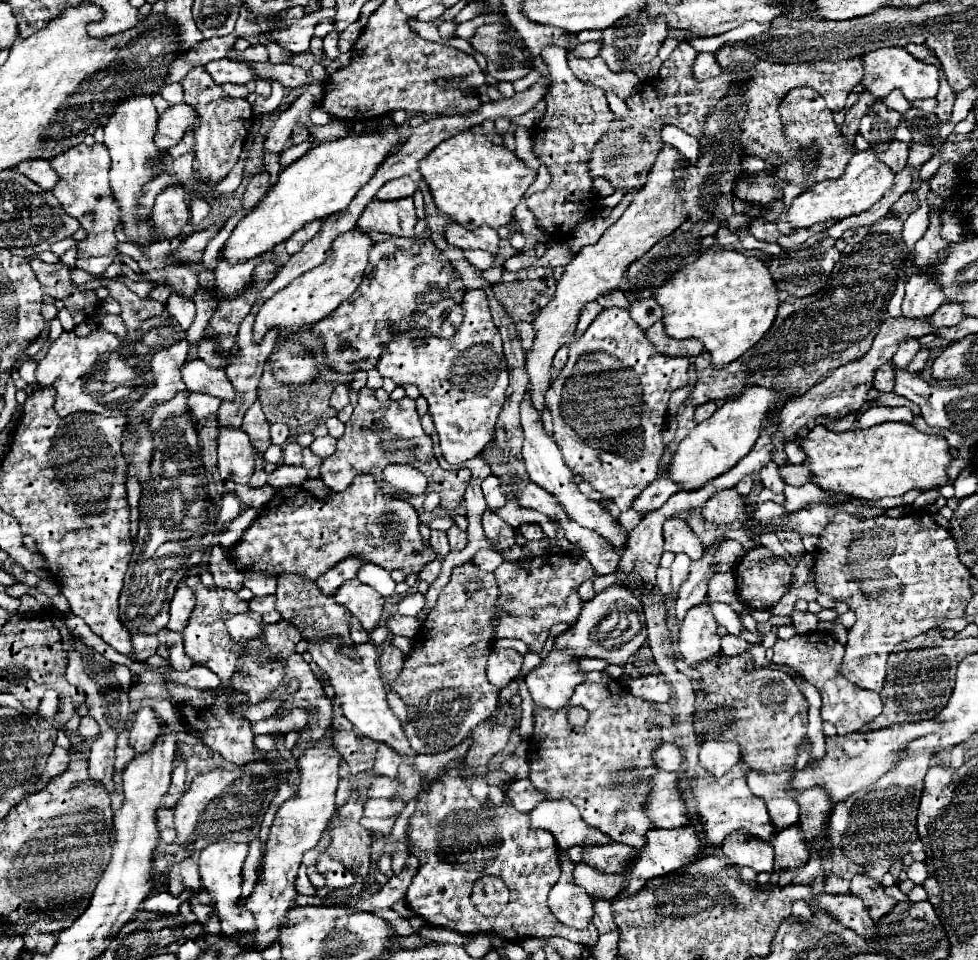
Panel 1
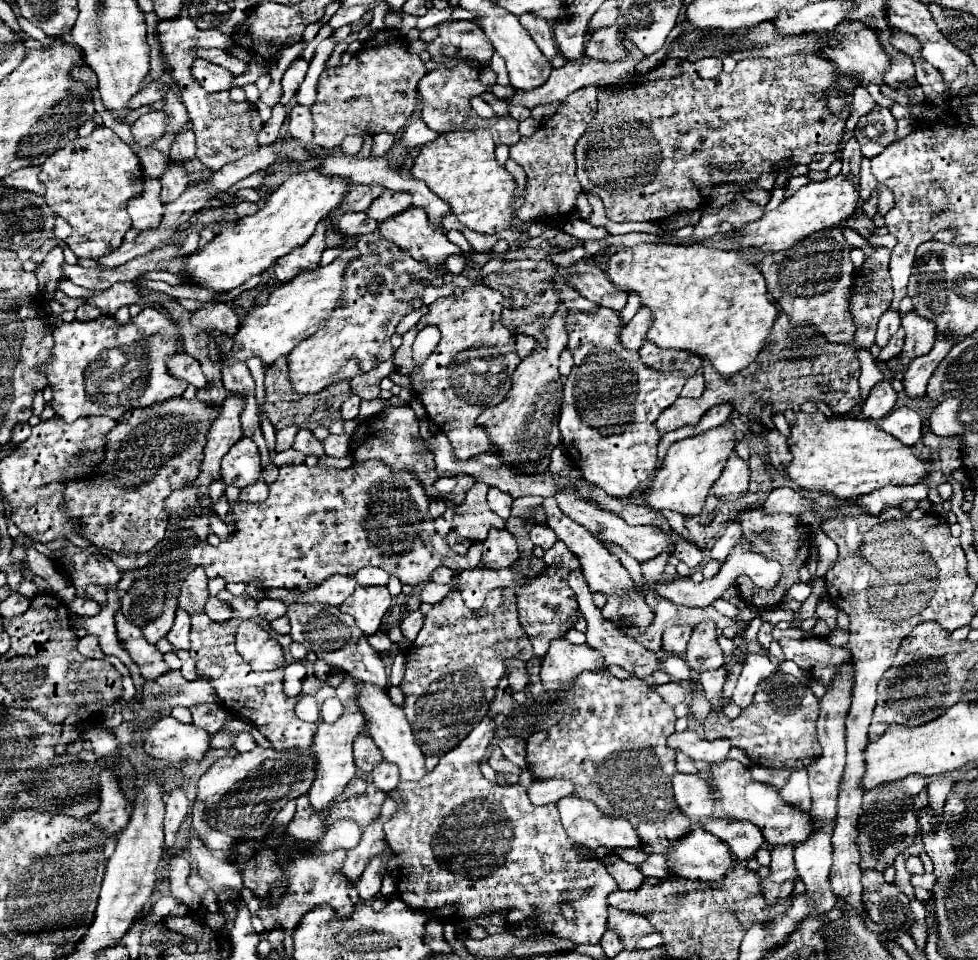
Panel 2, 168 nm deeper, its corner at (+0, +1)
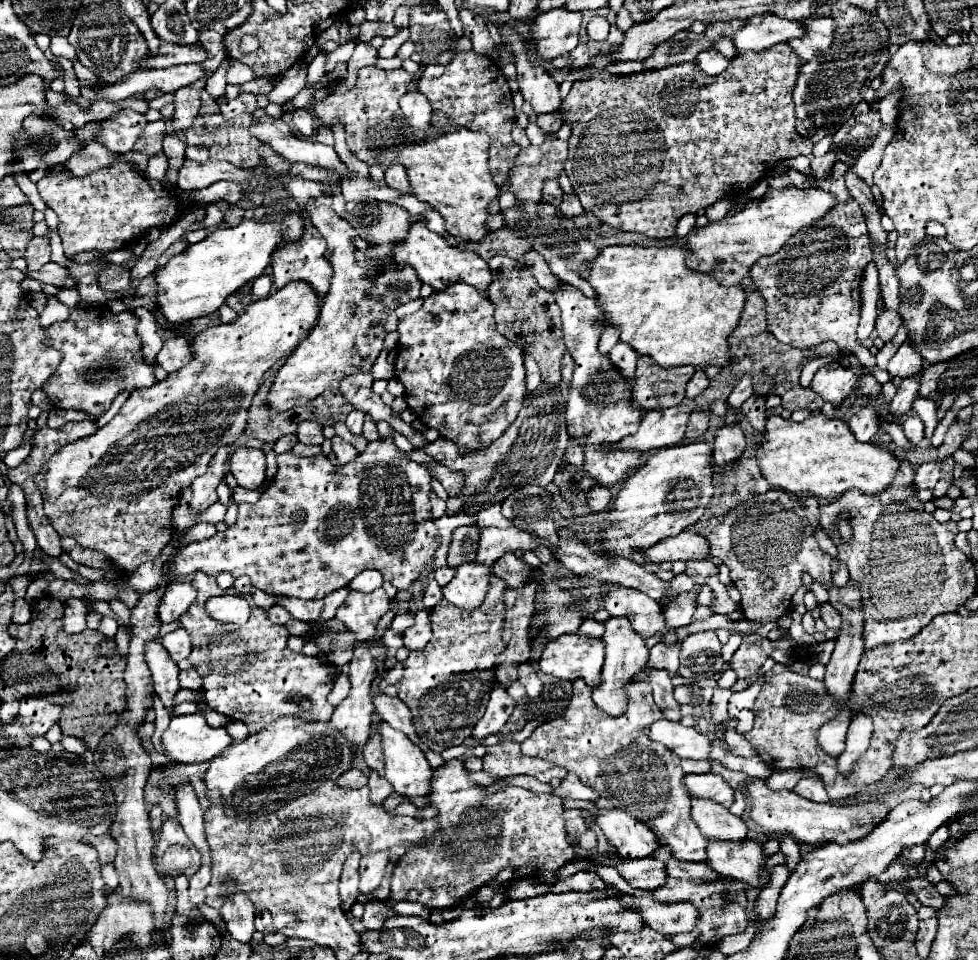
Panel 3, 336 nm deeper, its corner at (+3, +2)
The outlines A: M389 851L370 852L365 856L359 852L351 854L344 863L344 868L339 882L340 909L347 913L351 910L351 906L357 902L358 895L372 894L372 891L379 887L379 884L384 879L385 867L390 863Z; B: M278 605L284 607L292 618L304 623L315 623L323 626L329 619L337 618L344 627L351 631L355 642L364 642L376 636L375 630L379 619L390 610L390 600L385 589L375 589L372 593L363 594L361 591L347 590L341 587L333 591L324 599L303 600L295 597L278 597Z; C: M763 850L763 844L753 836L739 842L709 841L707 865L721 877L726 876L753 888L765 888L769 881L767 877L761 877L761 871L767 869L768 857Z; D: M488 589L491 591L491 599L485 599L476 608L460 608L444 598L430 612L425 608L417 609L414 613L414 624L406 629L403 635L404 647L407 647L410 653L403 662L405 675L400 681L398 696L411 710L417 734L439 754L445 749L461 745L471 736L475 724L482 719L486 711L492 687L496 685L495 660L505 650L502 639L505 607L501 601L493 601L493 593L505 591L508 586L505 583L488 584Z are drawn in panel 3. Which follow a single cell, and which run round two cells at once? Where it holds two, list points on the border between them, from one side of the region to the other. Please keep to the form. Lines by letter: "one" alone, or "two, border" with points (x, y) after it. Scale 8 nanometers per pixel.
A: two, border (362, 856), (357, 867), (359, 877), (357, 887), (360, 892)
B: two, border (349, 590), (335, 611), (335, 616)
C: one
D: two, border (429, 612), (430, 640), (422, 650), (410, 651)

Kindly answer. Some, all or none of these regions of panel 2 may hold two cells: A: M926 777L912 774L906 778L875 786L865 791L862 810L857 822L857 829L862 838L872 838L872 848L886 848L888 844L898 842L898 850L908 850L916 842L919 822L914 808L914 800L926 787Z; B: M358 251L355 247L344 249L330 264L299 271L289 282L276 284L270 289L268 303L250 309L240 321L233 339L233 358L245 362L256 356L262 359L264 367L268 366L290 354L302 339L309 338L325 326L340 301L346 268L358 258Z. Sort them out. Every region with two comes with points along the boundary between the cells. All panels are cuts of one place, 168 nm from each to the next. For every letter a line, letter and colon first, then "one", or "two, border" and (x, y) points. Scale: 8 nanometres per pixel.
A: one
B: one

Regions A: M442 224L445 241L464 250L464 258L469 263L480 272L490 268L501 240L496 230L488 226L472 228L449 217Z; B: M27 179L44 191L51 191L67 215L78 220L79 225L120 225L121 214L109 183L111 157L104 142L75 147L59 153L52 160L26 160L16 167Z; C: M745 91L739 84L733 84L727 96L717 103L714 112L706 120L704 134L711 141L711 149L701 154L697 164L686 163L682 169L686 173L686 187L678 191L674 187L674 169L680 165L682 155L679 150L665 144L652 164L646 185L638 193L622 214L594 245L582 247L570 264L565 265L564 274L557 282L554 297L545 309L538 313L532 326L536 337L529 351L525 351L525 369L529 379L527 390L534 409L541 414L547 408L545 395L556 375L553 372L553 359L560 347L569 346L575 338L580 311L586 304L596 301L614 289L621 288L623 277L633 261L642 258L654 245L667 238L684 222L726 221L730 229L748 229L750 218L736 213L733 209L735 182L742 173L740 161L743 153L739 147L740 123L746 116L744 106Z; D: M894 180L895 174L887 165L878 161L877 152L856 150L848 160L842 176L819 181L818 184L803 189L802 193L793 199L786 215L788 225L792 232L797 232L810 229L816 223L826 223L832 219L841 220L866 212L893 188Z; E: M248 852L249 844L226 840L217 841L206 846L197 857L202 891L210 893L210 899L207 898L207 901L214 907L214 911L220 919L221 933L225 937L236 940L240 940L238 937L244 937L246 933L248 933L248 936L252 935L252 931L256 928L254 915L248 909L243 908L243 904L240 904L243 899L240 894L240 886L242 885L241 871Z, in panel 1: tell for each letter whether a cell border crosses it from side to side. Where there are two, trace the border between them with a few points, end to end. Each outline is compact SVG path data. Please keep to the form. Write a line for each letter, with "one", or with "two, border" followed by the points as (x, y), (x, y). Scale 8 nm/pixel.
A: two, border (464, 250), (483, 249), (494, 254)
B: two, border (50, 160), (49, 163), (56, 171), (55, 174), (57, 176), (57, 181), (51, 190)
C: one
D: one
E: one

